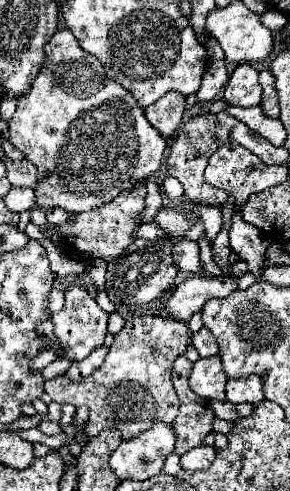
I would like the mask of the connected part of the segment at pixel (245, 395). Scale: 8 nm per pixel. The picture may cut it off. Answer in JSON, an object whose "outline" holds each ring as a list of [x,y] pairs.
{"outline":[[[259,376],[247,378],[229,378],[227,380],[227,400],[233,404],[249,402],[259,404],[263,398],[263,380]]]}

